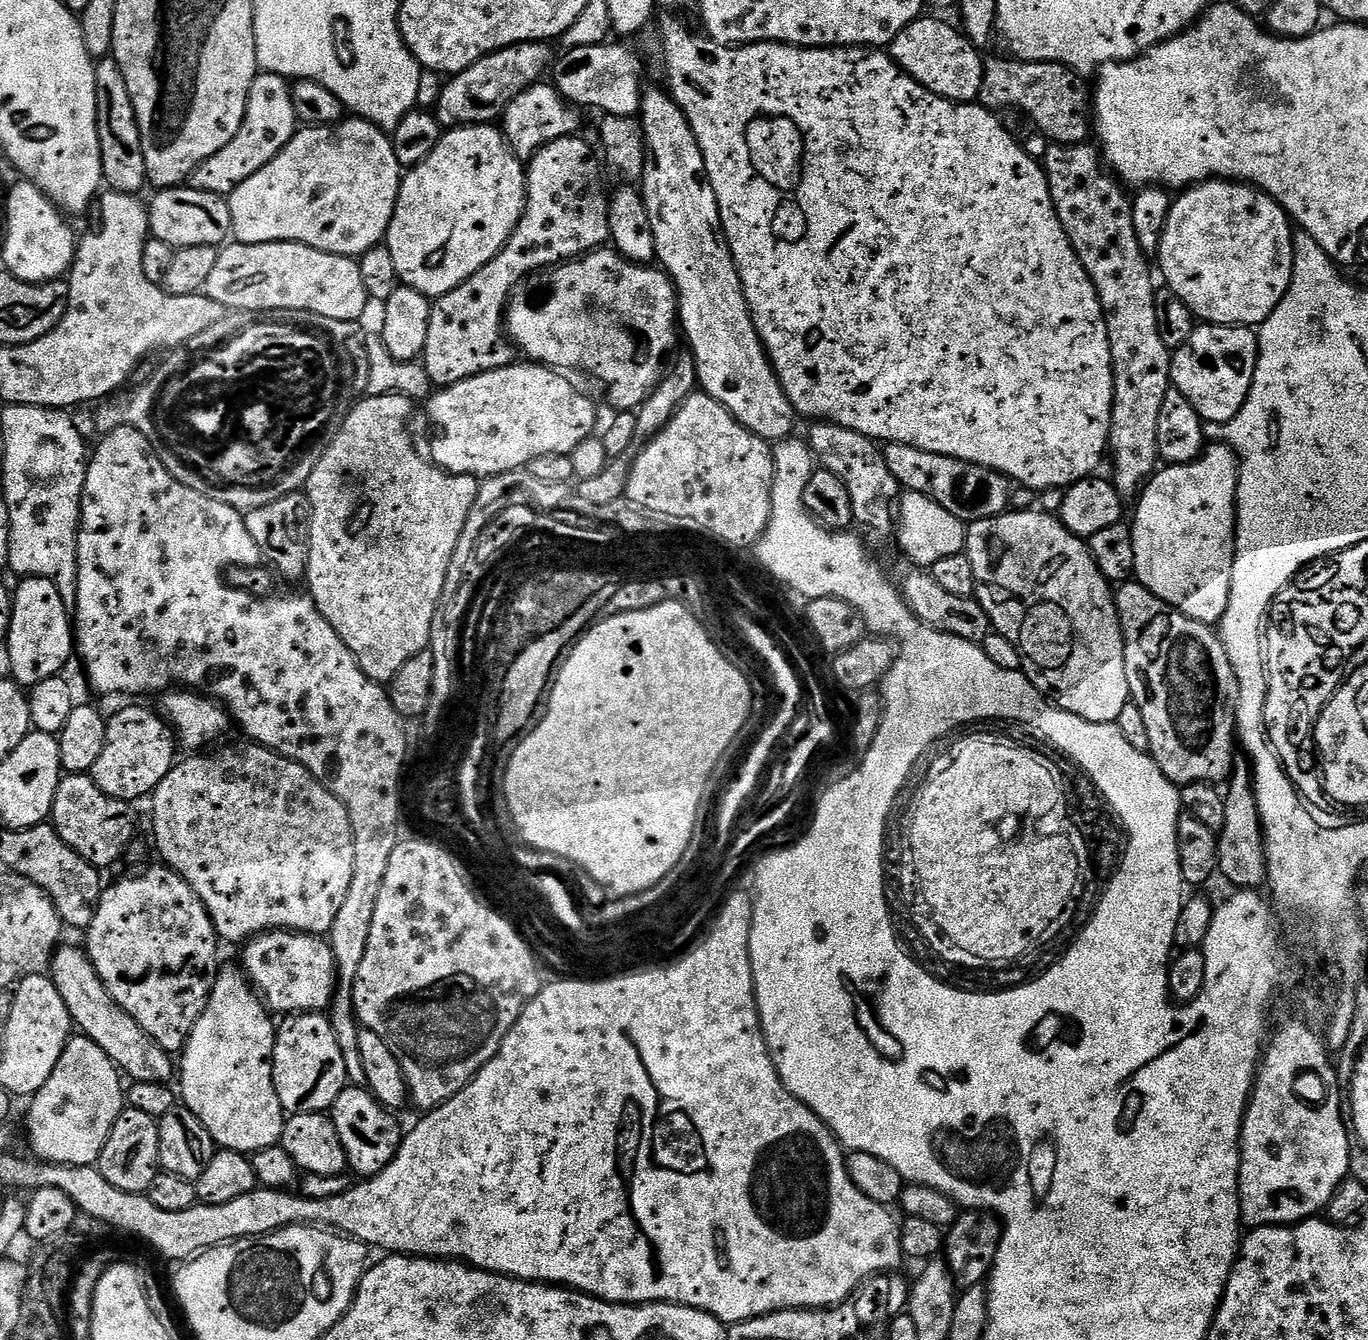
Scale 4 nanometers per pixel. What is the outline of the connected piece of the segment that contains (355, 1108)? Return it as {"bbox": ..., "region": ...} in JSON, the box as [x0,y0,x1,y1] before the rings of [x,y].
{"bbox":[330,1086,402,1177],"region":[[[346,1086],[332,1103],[330,1117],[333,1126],[344,1147],[347,1167],[357,1177],[377,1176],[395,1158],[396,1151],[400,1149],[402,1128],[400,1132],[400,1124],[392,1116],[395,1115],[364,1086]]]}

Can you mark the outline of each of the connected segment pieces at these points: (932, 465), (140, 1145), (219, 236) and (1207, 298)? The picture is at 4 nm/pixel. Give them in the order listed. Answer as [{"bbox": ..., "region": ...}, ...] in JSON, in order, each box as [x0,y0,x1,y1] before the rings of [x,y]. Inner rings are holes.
[{"bbox":[882,443,1013,526],"region":[[[885,443],[882,451],[888,472],[897,485],[901,484],[901,489],[930,496],[934,502],[938,502],[938,506],[948,511],[949,516],[965,526],[986,518],[1003,516],[1009,511],[1013,485],[1001,472],[942,454],[923,452],[905,444]]]},{"bbox":[98,1107,162,1193],"region":[[[125,1107],[120,1117],[114,1122],[113,1129],[110,1130],[110,1138],[106,1138],[106,1146],[102,1146],[98,1167],[102,1178],[106,1178],[106,1182],[110,1182],[110,1186],[123,1192],[147,1193],[154,1178],[162,1170],[160,1167],[160,1125],[157,1117],[142,1114],[142,1110]]]},{"bbox":[147,186,232,250],"region":[[[191,186],[162,188],[155,195],[152,204],[150,200],[147,205],[148,227],[155,239],[166,242],[174,250],[190,246],[216,248],[229,239],[232,219],[225,197],[215,196],[213,192],[203,192]]]},{"bbox":[1158,178,1293,324],"region":[[[1213,178],[1181,192],[1184,193],[1171,201],[1158,251],[1167,291],[1178,294],[1193,317],[1201,316],[1201,321],[1209,324],[1263,324],[1278,302],[1282,302],[1292,281],[1293,221],[1273,196],[1239,182]]]}]

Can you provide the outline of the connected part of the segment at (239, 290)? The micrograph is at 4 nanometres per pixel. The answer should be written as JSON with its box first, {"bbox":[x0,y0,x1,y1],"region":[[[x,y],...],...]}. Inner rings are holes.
{"bbox":[203,242,370,322],"region":[[[232,242],[221,247],[218,251],[218,262],[214,262],[214,270],[210,278],[206,278],[203,295],[209,296],[224,309],[235,310],[237,313],[259,314],[268,310],[306,310],[322,315],[331,322],[356,320],[370,307],[366,286],[362,286],[362,270],[353,257],[335,256],[305,244],[291,242],[275,244]]]}

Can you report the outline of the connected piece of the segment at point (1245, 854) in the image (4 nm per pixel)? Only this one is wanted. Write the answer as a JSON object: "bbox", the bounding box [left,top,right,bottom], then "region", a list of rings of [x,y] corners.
{"bbox":[1218,759,1268,890],"region":[[[1247,759],[1235,761],[1232,775],[1226,781],[1224,792],[1226,822],[1220,831],[1218,858],[1220,859],[1219,875],[1225,876],[1237,889],[1256,890],[1267,881],[1268,859],[1264,856],[1264,823],[1260,820],[1256,786],[1252,782],[1252,770]]]}

